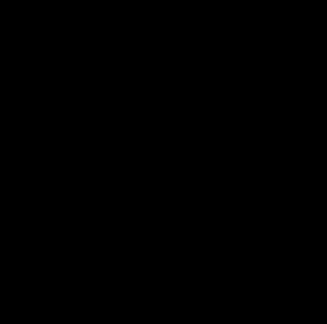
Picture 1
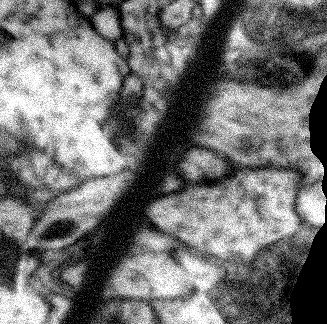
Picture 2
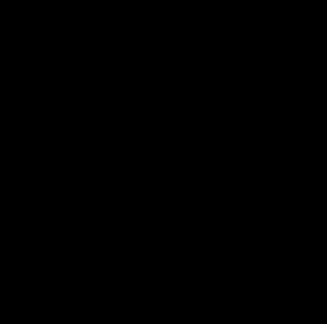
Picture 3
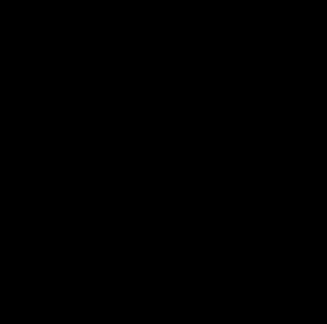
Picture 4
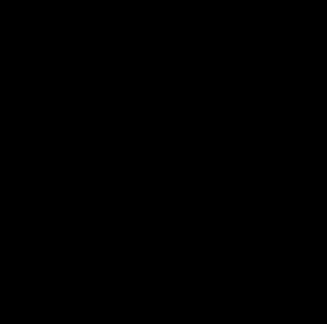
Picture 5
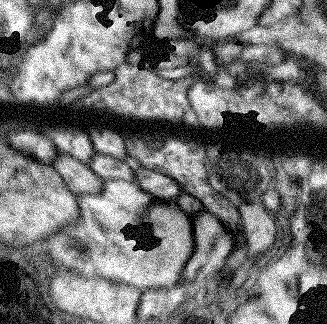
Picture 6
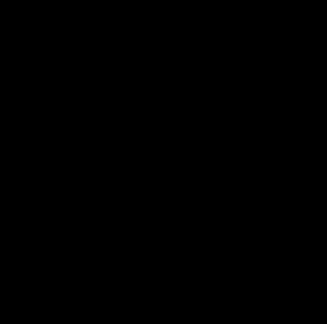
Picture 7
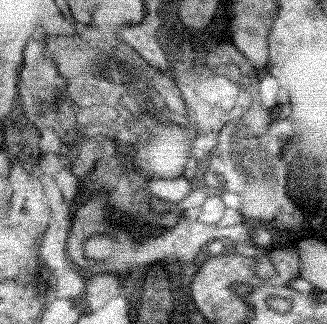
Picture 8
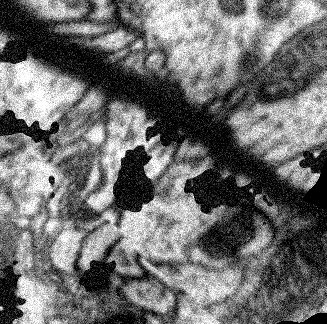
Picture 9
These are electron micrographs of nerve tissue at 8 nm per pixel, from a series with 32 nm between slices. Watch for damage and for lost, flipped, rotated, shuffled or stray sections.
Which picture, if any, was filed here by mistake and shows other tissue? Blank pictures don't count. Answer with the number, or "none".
8

